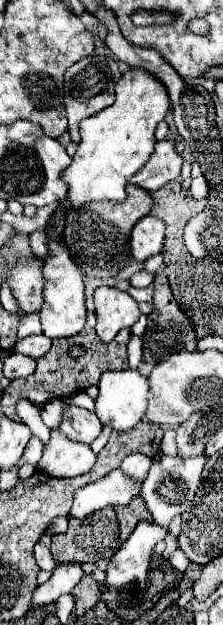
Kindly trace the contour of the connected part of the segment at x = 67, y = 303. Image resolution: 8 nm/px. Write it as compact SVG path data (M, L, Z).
M49 236L51 256L45 260L43 274L45 274L45 288L43 288L43 308L41 308L41 324L43 334L49 338L67 338L75 336L85 326L85 296L83 296L83 274L79 266L69 256L67 246L57 240L57 236Z

